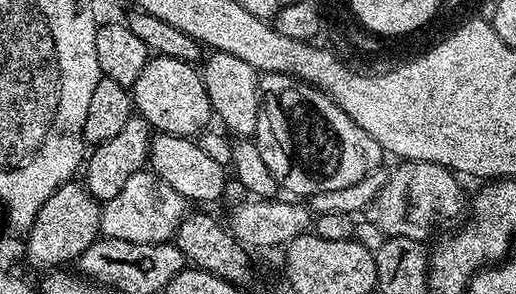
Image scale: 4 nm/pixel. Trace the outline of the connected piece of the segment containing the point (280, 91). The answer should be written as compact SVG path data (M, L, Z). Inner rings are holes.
M286 73L264 74L260 83L261 110L255 140L263 163L267 163L271 175L275 175L278 186L289 192L286 194L308 199L319 195L319 191L339 191L339 187L351 187L351 183L359 183L359 179L371 171L382 168L383 150L379 142L371 139L371 135L367 135L367 131L350 119L324 91Z

